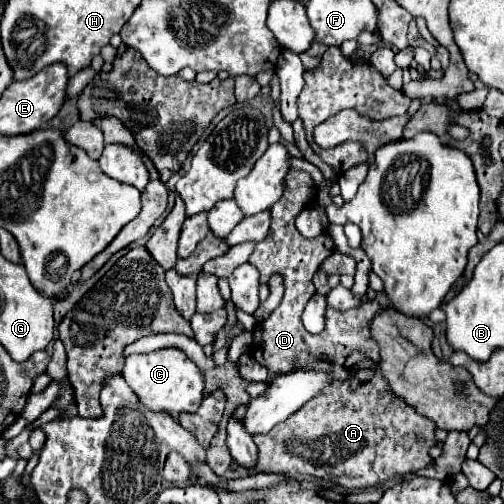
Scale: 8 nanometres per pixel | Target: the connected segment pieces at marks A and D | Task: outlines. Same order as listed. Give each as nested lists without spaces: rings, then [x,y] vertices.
[[[380,369],[376,375],[364,383],[360,389],[352,391],[348,381],[336,381],[332,387],[310,399],[300,411],[290,415],[286,421],[278,423],[266,435],[254,435],[258,445],[258,463],[256,473],[286,473],[292,477],[310,475],[316,479],[328,479],[344,489],[378,489],[394,477],[402,477],[420,469],[426,469],[434,463],[430,449],[438,445],[436,425],[418,415],[404,399],[392,395],[388,383],[384,381]]]
[[[292,169],[290,175],[286,177],[286,191],[278,203],[274,203],[272,211],[272,225],[270,233],[266,239],[256,243],[254,253],[250,255],[250,263],[260,269],[260,281],[270,281],[272,275],[282,275],[284,279],[284,297],[280,305],[270,313],[268,319],[256,325],[254,331],[254,345],[252,345],[252,355],[256,361],[260,361],[266,369],[272,373],[288,373],[292,363],[298,361],[300,369],[330,369],[336,379],[346,379],[350,367],[364,359],[370,357],[378,363],[380,353],[378,345],[370,337],[370,321],[378,313],[378,301],[362,301],[360,307],[350,309],[350,311],[336,311],[328,309],[326,313],[326,329],[318,335],[312,335],[304,329],[302,325],[302,311],[310,297],[316,294],[316,289],[312,285],[312,279],[320,267],[320,263],[334,253],[334,239],[330,235],[322,233],[314,239],[306,239],[298,233],[294,219],[298,217],[300,209],[308,207],[308,203],[314,201],[318,193],[318,187],[310,173],[306,171],[296,171]]]

